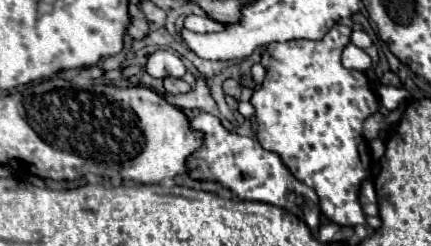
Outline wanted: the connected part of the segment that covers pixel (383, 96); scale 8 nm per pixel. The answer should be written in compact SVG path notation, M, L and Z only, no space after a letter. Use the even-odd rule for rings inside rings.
M379 87L377 95L381 99L381 105L387 107L389 111L395 111L399 103L403 103L409 97L409 93L403 87Z

